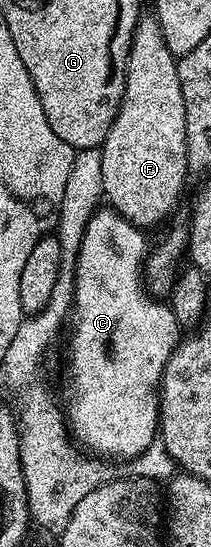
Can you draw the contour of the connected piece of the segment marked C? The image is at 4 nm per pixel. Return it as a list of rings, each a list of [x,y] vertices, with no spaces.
[[[113,208],[97,209],[91,219],[88,220],[87,230],[84,232],[84,240],[80,244],[76,272],[74,273],[74,309],[72,311],[74,331],[70,334],[70,399],[66,402],[64,418],[68,423],[69,429],[71,426],[74,429],[75,436],[87,446],[87,448],[85,447],[86,450],[106,460],[111,460],[110,458],[133,460],[141,456],[147,448],[155,445],[156,439],[160,434],[160,383],[162,381],[162,373],[172,356],[172,352],[178,347],[180,341],[180,327],[176,316],[171,312],[169,305],[165,301],[151,295],[144,281],[144,267],[146,265],[148,245],[146,246],[146,238],[142,234],[145,233],[139,227],[133,226],[117,210]]]

